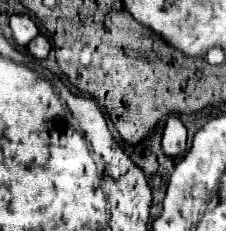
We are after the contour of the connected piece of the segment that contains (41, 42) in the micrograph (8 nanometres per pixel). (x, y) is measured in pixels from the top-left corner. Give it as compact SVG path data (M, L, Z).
M44 34L36 36L30 44L28 44L28 52L36 58L36 60L44 60L50 54L50 42Z

